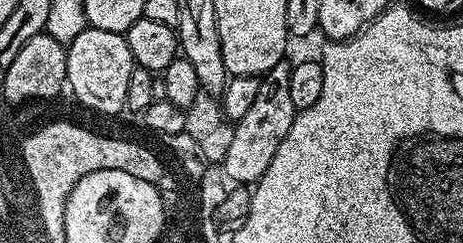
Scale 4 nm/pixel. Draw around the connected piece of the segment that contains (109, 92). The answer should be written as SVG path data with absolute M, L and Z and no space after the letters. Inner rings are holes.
M85 29L67 48L67 86L83 106L99 114L115 114L126 107L125 91L129 89L129 76L135 71L135 61L129 52L124 35L104 30Z

